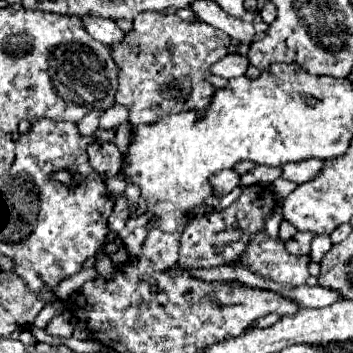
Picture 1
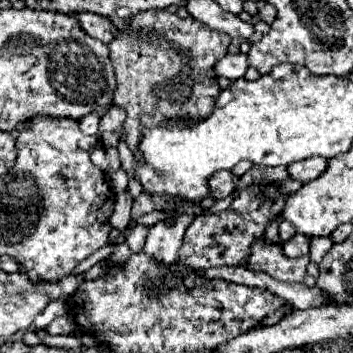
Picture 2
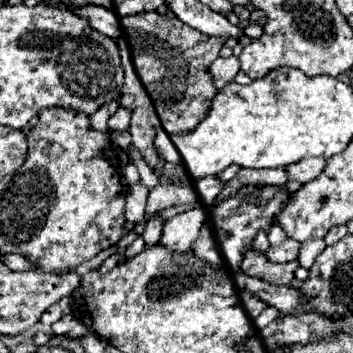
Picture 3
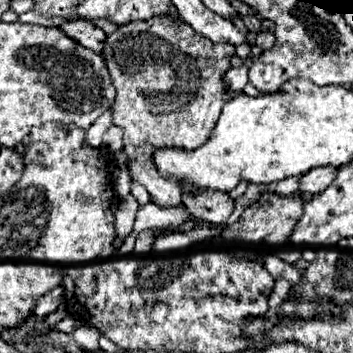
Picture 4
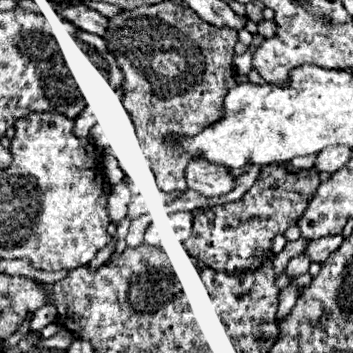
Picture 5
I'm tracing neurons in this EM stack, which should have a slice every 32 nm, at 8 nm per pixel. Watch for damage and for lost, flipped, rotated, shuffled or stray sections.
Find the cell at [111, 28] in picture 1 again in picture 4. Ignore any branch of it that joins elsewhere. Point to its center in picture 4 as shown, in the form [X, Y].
[84, 34]

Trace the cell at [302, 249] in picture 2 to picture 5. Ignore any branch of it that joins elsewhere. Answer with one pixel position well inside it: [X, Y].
[141, 308]

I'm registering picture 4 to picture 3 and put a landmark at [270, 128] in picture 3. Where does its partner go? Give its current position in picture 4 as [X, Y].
[278, 139]

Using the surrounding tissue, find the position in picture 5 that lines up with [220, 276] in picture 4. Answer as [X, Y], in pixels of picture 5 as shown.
[229, 293]

